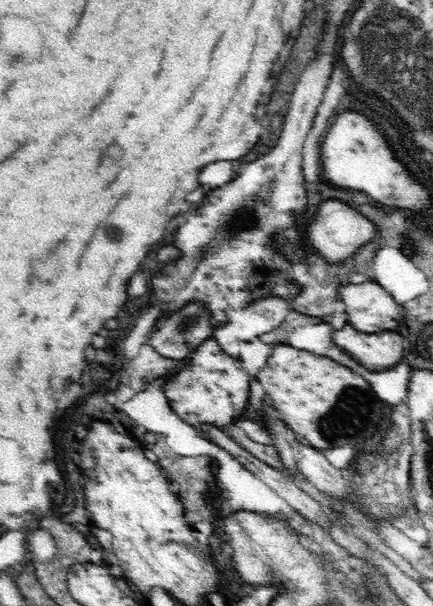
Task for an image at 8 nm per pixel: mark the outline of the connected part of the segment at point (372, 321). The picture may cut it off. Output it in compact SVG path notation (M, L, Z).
M346 282L338 291L346 305L347 323L352 323L355 329L366 333L392 330L408 334L402 307L380 284Z

